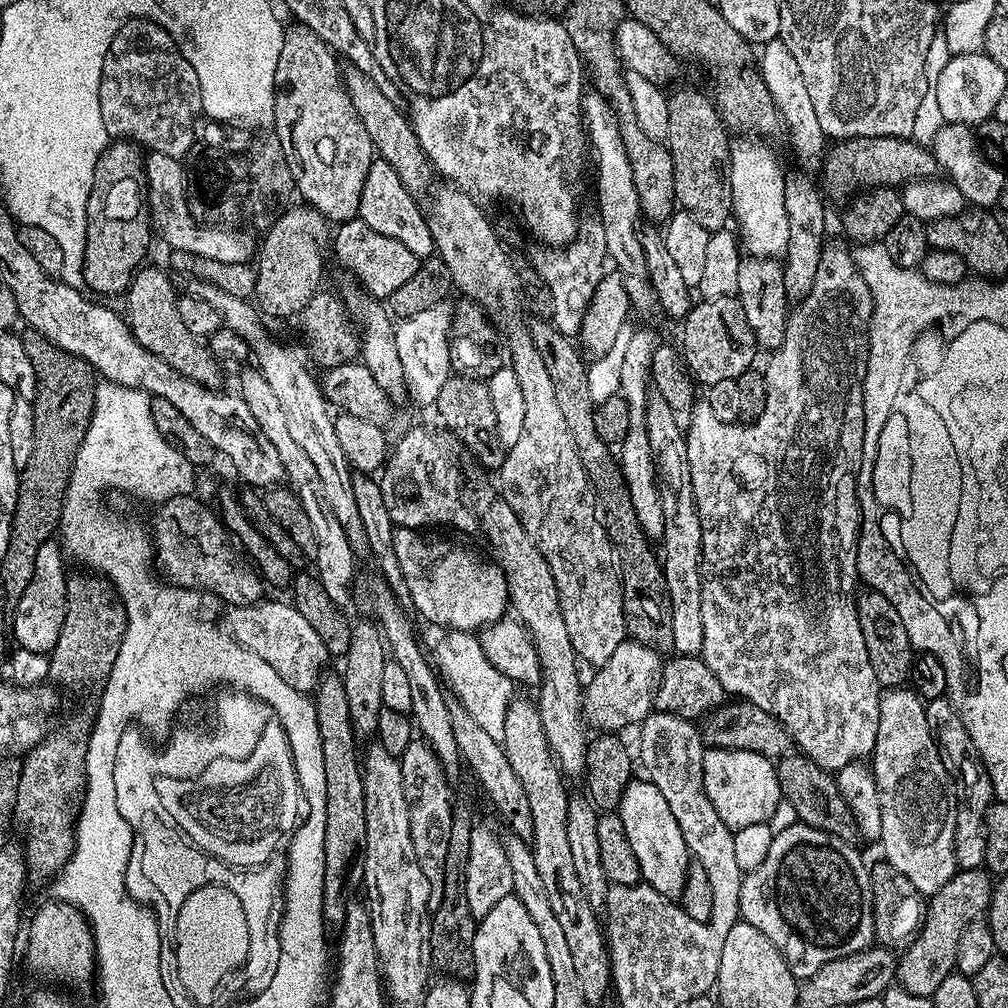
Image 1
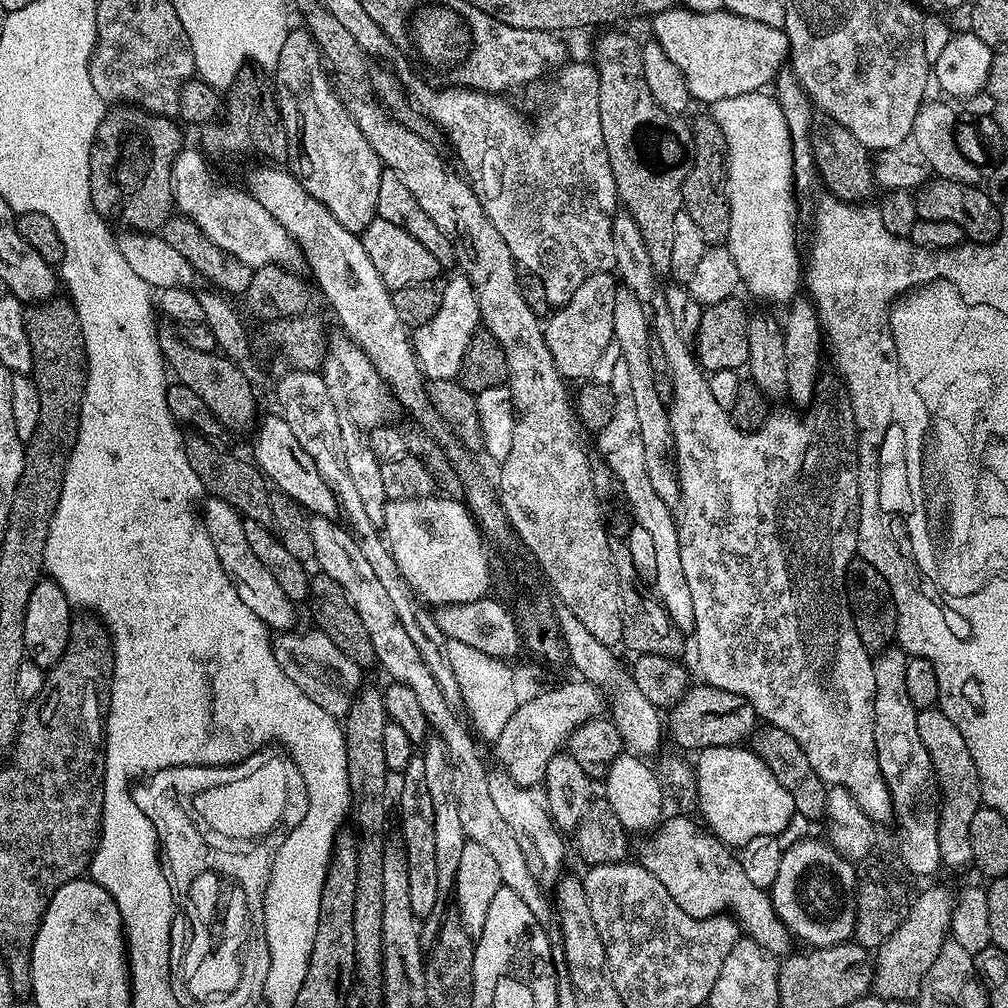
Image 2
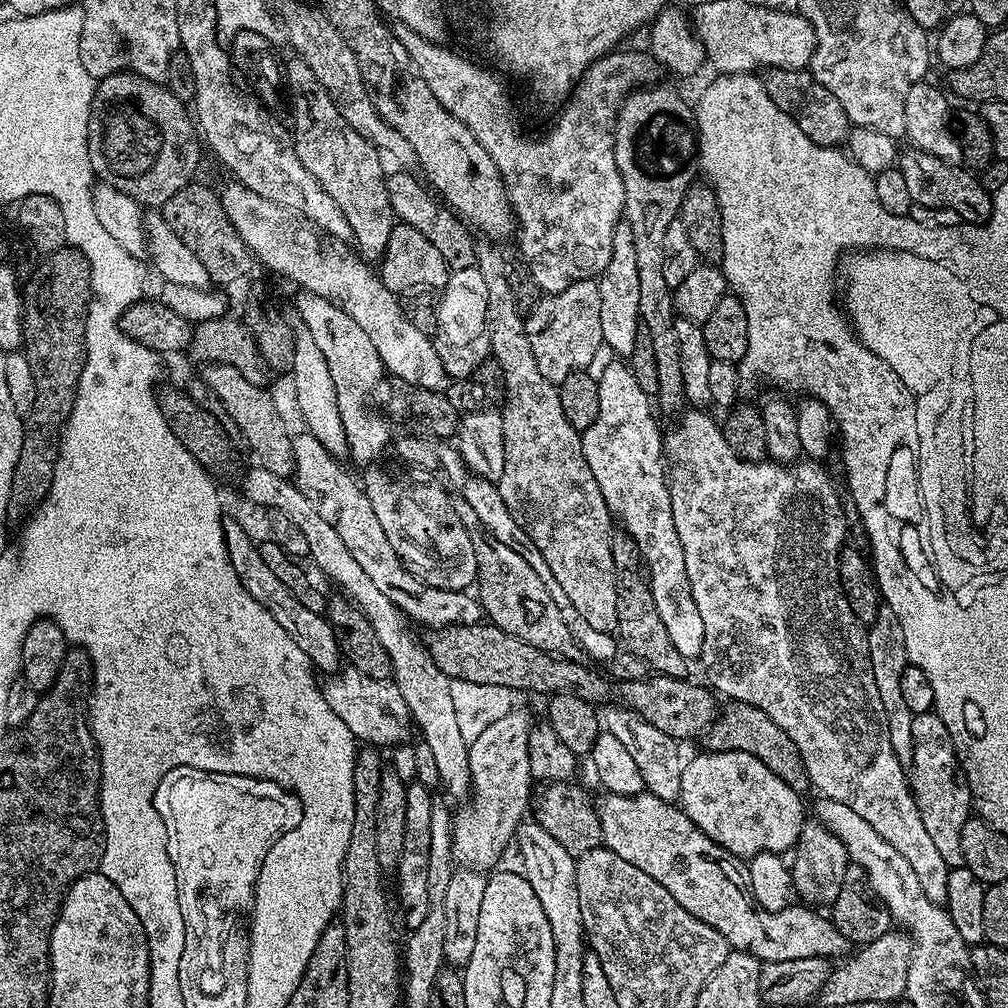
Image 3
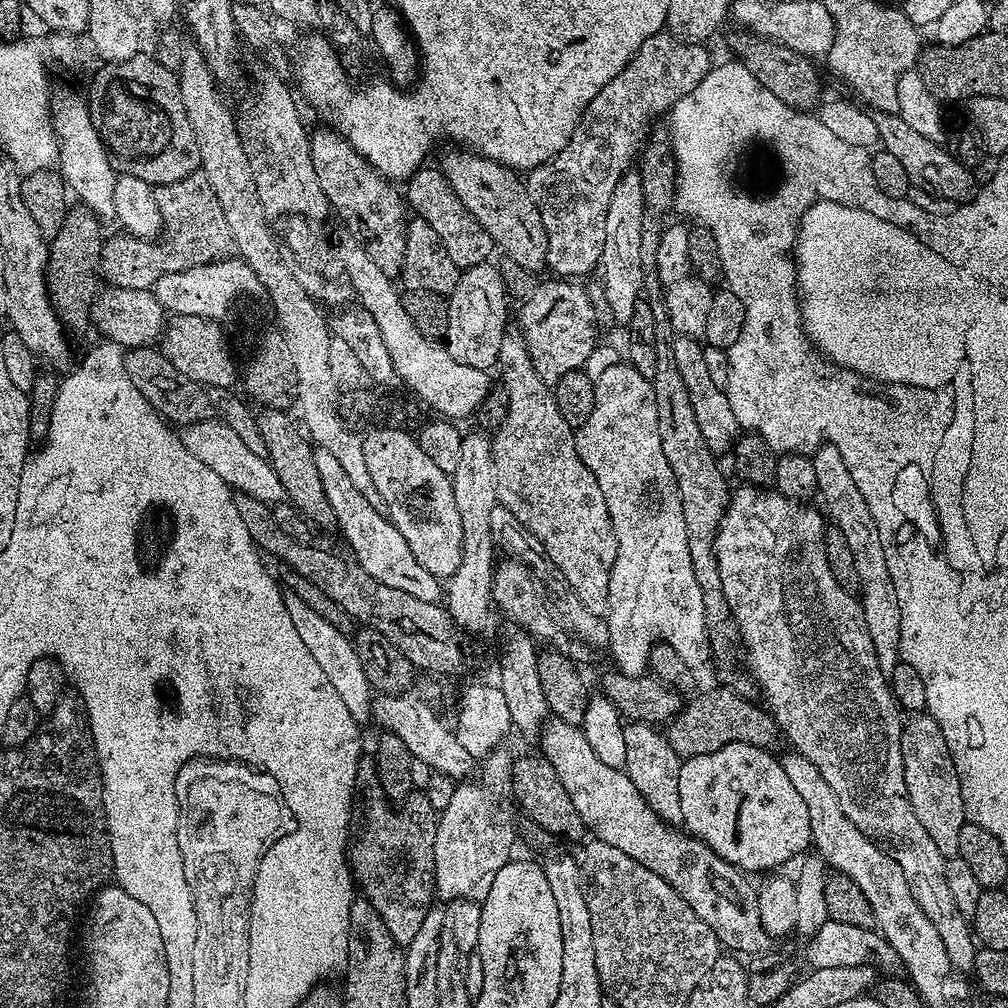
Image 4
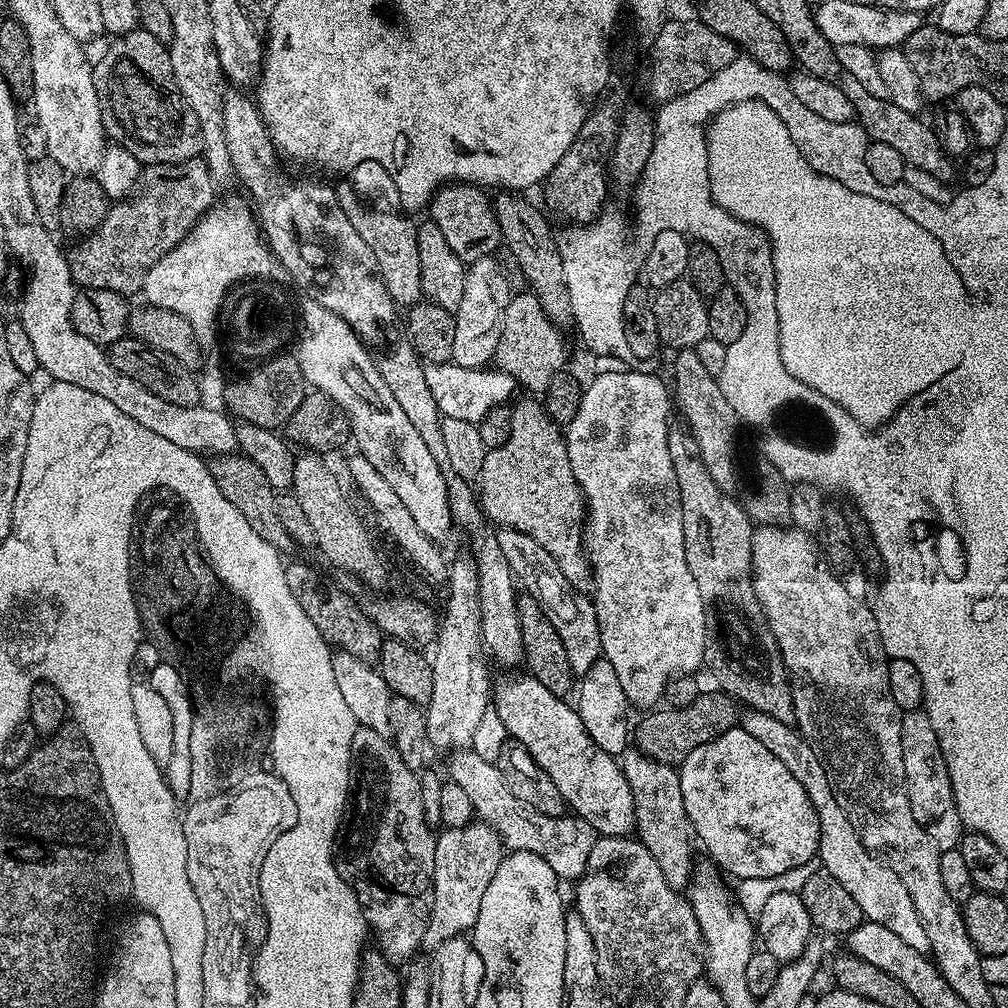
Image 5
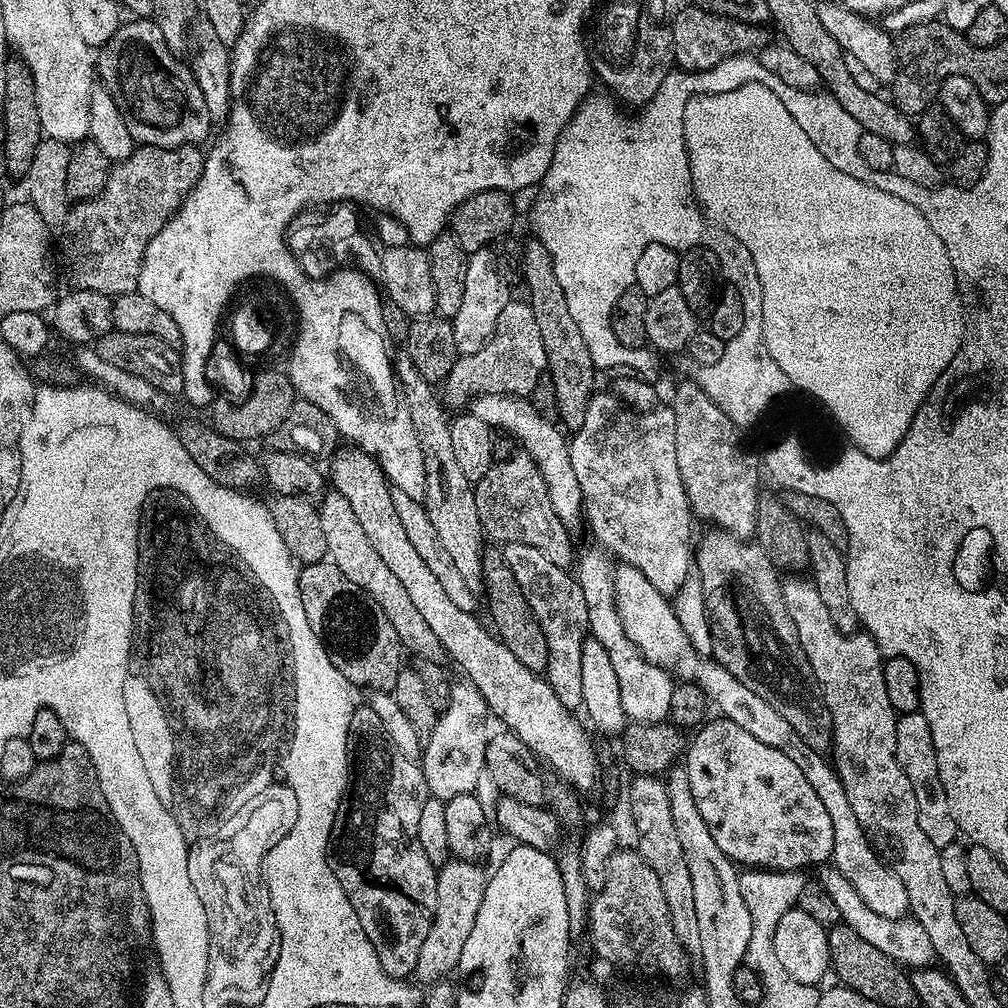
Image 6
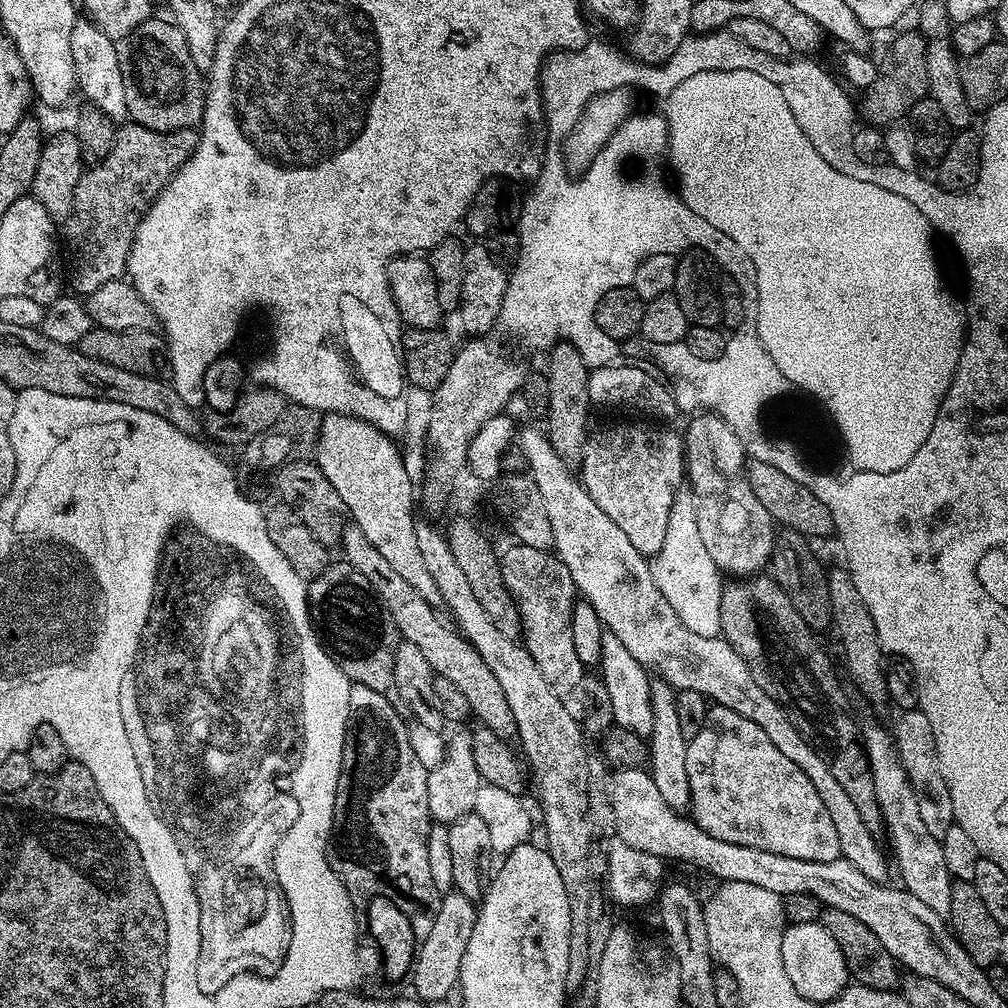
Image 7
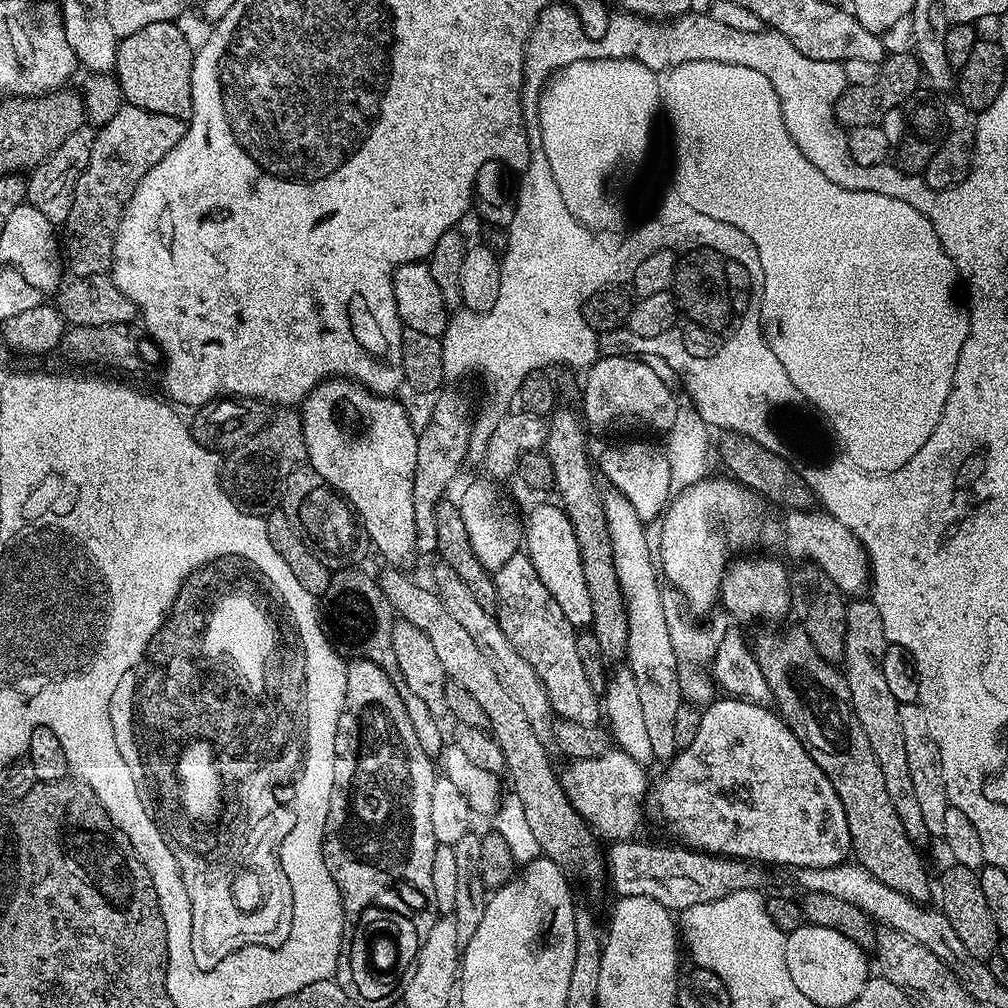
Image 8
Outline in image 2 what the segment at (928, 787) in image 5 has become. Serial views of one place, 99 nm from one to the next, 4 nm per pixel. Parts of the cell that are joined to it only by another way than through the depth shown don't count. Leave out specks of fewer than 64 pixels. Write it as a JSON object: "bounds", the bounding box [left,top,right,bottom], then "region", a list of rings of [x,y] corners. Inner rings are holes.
{"bounds":[917,707,982,868],"region":[[[939,707],[922,708],[917,711],[918,735],[922,737],[922,746],[930,754],[930,762],[936,771],[936,782],[940,786],[940,825],[938,826],[938,854],[940,863],[947,868],[973,867],[970,850],[970,822],[974,814],[982,806],[980,799],[980,775],[978,766],[974,766],[974,758],[958,726],[946,718]]]}

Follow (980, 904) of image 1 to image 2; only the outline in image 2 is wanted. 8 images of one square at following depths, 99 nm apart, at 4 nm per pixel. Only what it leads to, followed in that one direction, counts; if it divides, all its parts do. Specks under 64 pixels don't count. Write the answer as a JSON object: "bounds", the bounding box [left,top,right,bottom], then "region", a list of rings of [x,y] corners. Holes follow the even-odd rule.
{"bounds":[872,884,956,1001],"region":[[[936,884],[933,888],[924,888],[916,896],[916,901],[911,901],[910,907],[905,911],[903,920],[900,921],[898,930],[886,938],[881,948],[875,949],[874,967],[872,969],[872,987],[875,995],[881,1000],[910,1000],[915,1001],[920,995],[920,987],[930,970],[934,966],[934,958],[942,950],[946,937],[952,926],[952,911],[956,905],[956,896],[944,884]]]}

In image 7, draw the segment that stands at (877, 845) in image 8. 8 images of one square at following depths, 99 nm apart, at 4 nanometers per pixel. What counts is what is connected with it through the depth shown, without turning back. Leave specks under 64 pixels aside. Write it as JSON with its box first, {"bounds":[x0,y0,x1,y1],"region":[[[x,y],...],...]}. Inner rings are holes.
{"bounds":[721,574,881,830],"region":[[[757,574],[743,582],[728,582],[723,585],[721,594],[721,628],[723,639],[727,640],[734,650],[750,666],[750,674],[754,674],[754,682],[770,694],[788,713],[794,726],[810,742],[810,746],[830,766],[830,774],[842,782],[842,790],[850,794],[851,801],[858,808],[862,822],[868,829],[876,830],[881,827],[880,807],[874,798],[874,782],[872,771],[868,769],[868,755],[864,753],[862,728],[854,717],[848,713],[844,705],[844,692],[836,681],[836,674],[832,664],[824,653],[822,645],[816,641],[817,633],[808,627],[807,622],[798,614],[794,602],[782,591],[779,584],[768,574]]]}

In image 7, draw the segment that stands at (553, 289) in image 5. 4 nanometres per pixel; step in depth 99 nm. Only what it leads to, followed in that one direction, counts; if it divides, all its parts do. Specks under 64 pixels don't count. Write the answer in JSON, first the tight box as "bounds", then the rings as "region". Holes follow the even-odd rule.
{"bounds":[546,342,594,465],"region":[[[557,342],[552,345],[548,356],[546,375],[550,386],[550,406],[546,417],[546,435],[554,446],[554,450],[569,464],[575,465],[584,456],[584,447],[588,444],[590,427],[588,428],[588,411],[593,411],[594,405],[588,389],[589,366],[578,354],[578,350],[567,342]]]}

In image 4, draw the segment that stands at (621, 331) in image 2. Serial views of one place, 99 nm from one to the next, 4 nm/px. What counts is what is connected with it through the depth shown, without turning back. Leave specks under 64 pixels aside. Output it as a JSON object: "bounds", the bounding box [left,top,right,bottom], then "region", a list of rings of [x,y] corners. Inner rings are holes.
{"bounds":[600,170,645,325],"region":[[[629,170],[624,177],[614,186],[614,194],[610,194],[610,206],[606,210],[605,241],[603,242],[603,254],[600,259],[600,275],[604,280],[604,298],[612,312],[613,318],[620,325],[627,325],[633,316],[634,306],[643,293],[644,271],[642,270],[642,226],[645,222],[644,215],[644,191],[642,190],[642,178],[639,171]]]}

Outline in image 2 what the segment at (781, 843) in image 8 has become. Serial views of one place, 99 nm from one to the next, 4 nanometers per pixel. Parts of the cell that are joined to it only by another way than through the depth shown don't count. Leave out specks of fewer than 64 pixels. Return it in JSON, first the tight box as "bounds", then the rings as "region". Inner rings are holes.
{"bounds":[694,746,796,846],"region":[[[714,746],[699,749],[695,756],[694,793],[704,815],[703,823],[711,835],[723,844],[742,846],[750,838],[784,834],[796,816],[794,798],[751,747]]]}

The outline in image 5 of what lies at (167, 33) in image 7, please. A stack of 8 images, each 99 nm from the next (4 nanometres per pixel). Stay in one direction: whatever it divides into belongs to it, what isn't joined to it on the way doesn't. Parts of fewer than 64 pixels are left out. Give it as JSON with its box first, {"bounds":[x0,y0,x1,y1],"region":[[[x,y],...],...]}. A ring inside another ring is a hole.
{"bounds":[92,26,204,166],"region":[[[141,26],[111,42],[92,69],[107,139],[130,150],[144,166],[177,164],[200,156],[204,143],[198,118],[174,82],[168,44]]]}

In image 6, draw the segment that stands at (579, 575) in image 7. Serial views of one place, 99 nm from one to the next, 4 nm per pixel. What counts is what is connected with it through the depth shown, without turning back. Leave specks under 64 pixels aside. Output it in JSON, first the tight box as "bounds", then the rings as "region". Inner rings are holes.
{"bounds":[470,394,910,920],"region":[[[506,394],[477,396],[471,401],[470,414],[486,422],[488,428],[511,436],[517,445],[528,453],[546,482],[546,492],[550,494],[550,506],[554,506],[558,518],[562,518],[562,522],[570,530],[576,530],[579,524],[581,527],[584,520],[582,486],[578,486],[578,477],[575,476],[574,466],[570,463],[569,437],[553,421],[542,418],[542,414],[534,410],[531,399],[522,396]],[[631,566],[617,567],[612,585],[616,591],[616,609],[618,618],[622,618],[622,630],[626,630],[626,634],[634,642],[634,646],[638,646],[640,653],[650,663],[667,668],[669,673],[675,674],[681,681],[698,685],[708,695],[715,711],[716,708],[720,711],[717,713],[723,719],[742,726],[742,730],[754,734],[758,742],[766,742],[766,746],[782,750],[782,754],[786,754],[786,758],[790,758],[794,766],[802,770],[806,782],[814,786],[818,798],[822,798],[822,806],[826,806],[826,811],[830,814],[830,823],[834,826],[831,863],[848,879],[850,886],[854,886],[862,902],[866,902],[866,906],[870,906],[874,914],[891,920],[907,917],[910,909],[906,898],[906,886],[898,882],[898,874],[892,872],[872,847],[831,763],[825,757],[823,760],[820,757],[823,755],[802,738],[795,723],[782,718],[782,714],[778,714],[778,710],[774,710],[774,706],[770,706],[766,698],[758,698],[758,694],[754,694],[750,686],[746,686],[737,676],[730,674],[730,670],[719,664],[711,655],[699,656],[696,653],[695,646],[688,641],[689,633],[674,611],[673,601],[665,593],[658,591],[650,582],[650,578],[642,574],[642,570]]]}

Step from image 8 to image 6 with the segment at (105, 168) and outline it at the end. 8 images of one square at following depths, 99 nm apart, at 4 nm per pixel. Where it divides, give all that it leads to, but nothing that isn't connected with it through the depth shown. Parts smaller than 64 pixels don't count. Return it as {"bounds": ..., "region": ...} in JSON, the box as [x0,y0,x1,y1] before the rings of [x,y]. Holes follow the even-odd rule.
{"bounds":[58,144,205,298],"region":[[[195,144],[181,148],[133,147],[130,158],[109,171],[105,188],[96,197],[69,207],[66,222],[58,232],[58,256],[64,259],[73,289],[94,290],[109,298],[139,289],[146,246],[166,226],[202,174],[205,153],[200,151]]]}

